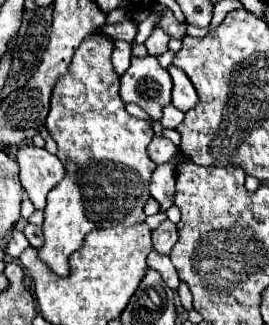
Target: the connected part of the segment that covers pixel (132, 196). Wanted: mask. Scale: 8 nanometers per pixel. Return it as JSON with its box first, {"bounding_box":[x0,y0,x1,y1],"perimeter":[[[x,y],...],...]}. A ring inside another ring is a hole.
{"bounding_box":[38,35,156,277],"perimeter":[[[90,35],[76,49],[72,63],[58,79],[50,97],[46,131],[58,143],[56,157],[66,167],[66,177],[48,193],[44,209],[44,245],[38,257],[58,277],[68,277],[68,257],[84,237],[102,227],[144,223],[148,183],[156,165],[146,155],[152,125],[128,115],[120,97],[120,79],[112,67],[112,41],[106,35]]]}

